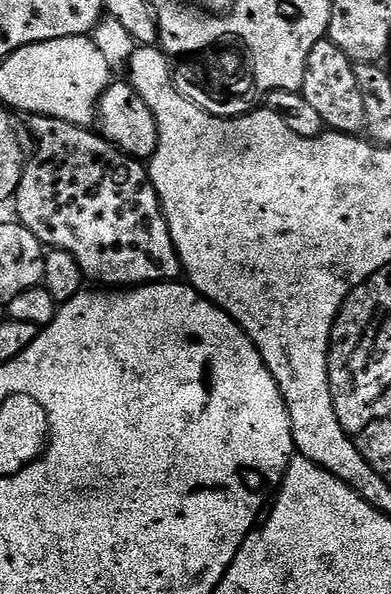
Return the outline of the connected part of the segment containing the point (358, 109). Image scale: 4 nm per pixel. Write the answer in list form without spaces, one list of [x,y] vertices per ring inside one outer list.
[[[330,40],[314,43],[310,51],[310,59],[306,59],[306,79],[300,92],[304,94],[306,103],[322,115],[325,126],[337,133],[360,135],[365,132],[368,116],[366,103],[362,103],[362,91],[358,87],[356,65]]]

